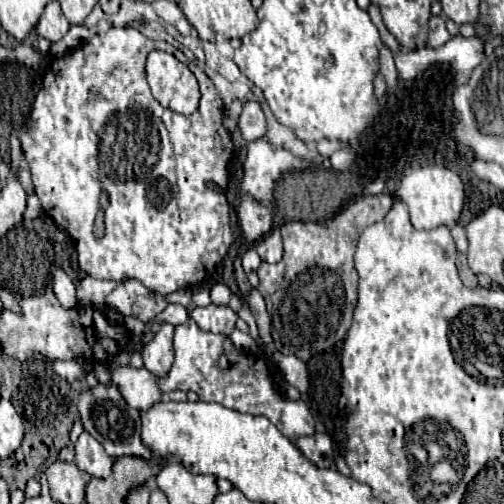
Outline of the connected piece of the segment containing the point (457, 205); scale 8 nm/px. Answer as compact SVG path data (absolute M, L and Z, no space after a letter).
M421 166L413 168L401 178L401 186L397 188L397 198L401 198L409 206L411 222L419 230L431 230L437 226L453 226L465 204L465 186L457 172L445 166Z

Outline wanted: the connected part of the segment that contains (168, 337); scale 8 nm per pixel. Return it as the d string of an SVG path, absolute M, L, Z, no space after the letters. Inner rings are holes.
M163 324L155 334L155 338L143 348L145 368L159 378L167 376L173 364L173 332L175 332L175 326Z

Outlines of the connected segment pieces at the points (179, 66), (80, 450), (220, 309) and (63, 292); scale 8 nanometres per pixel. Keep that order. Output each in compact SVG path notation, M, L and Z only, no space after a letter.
M153 50L151 54L153 98L179 114L193 114L199 106L199 86L191 70L173 54Z
M83 432L75 442L75 464L95 478L107 478L111 474L113 458L89 432Z
M205 306L205 308L195 308L189 310L191 318L197 322L197 326L203 332L213 332L213 334L223 334L229 336L231 330L235 328L237 314L229 306Z
M57 266L57 268L55 268L55 274L53 274L53 290L55 290L59 302L61 302L65 308L77 306L75 284L73 284L73 280L67 276L67 272L65 272L61 266Z

